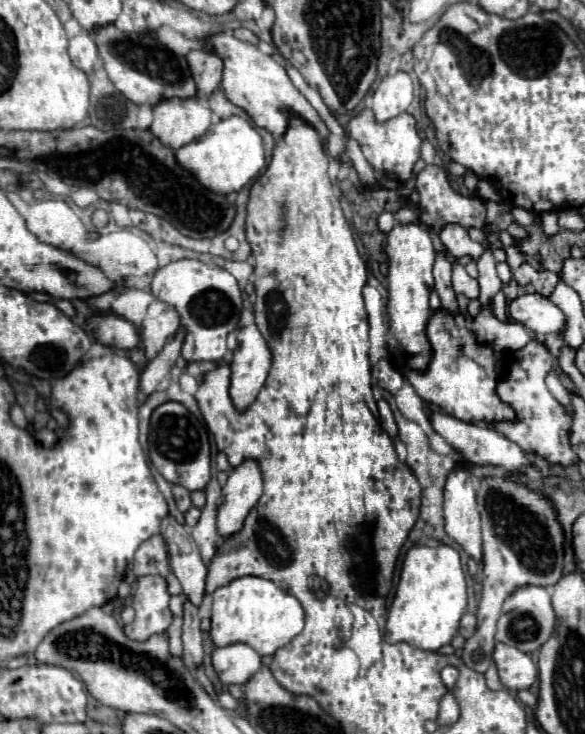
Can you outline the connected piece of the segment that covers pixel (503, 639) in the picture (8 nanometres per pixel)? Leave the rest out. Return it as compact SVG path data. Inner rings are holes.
M523 585L517 587L505 601L503 605L503 615L497 621L497 633L495 639L499 643L517 647L523 653L537 651L553 633L555 629L555 613L551 607L551 595L547 587L541 585Z

